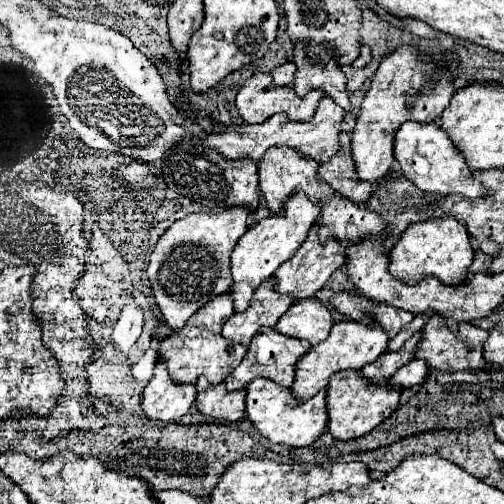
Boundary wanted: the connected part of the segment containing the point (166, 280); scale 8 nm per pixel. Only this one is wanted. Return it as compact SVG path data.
M230 207L222 213L192 213L184 219L176 221L156 243L150 263L148 263L148 279L152 281L152 293L156 303L172 329L182 329L186 321L216 295L228 293L232 287L230 275L230 253L236 247L238 239L248 229L248 209L246 207Z

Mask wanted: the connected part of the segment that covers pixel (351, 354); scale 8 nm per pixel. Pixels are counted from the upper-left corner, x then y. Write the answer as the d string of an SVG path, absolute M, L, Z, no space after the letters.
M340 321L334 323L328 339L324 339L320 345L314 345L298 363L296 363L296 379L294 379L294 397L296 399L310 399L316 395L318 389L328 385L328 379L336 371L344 369L362 369L364 365L376 361L388 345L388 337L384 329L378 323L356 323L356 321Z

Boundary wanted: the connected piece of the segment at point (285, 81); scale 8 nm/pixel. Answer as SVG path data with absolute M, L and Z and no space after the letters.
M288 61L288 63L280 65L280 67L276 67L272 71L272 77L274 77L276 85L290 85L294 81L294 73L296 73L296 65Z

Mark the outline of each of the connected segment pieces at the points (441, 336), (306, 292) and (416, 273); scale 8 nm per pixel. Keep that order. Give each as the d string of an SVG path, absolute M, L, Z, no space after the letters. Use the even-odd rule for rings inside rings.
M434 314L432 317L431 321L424 326L424 331L421 331L424 337L422 337L418 351L416 351L418 359L424 359L430 369L440 369L440 371L450 371L450 373L476 371L476 369L488 367L488 363L484 361L484 355L482 355L482 347L488 339L488 331L474 327L470 323L460 323L458 335L454 335L440 315Z
M320 223L312 225L310 233L304 241L304 245L288 259L284 261L278 271L274 273L276 279L278 279L278 285L276 285L276 291L278 293L288 293L288 295L294 295L296 299L304 299L304 297L310 297L314 295L316 291L320 291L324 287L324 283L330 279L330 275L342 267L346 263L346 245L350 241L336 241L336 239L328 239L328 243L320 243L318 239L318 227Z
M440 217L440 219L426 219L420 223L412 223L400 235L400 241L392 247L388 259L390 259L388 271L402 281L416 283L428 275L434 275L448 285L456 285L466 279L468 267L474 259L474 251L466 227L454 217Z

